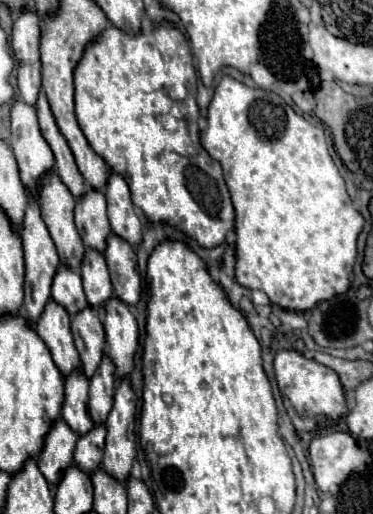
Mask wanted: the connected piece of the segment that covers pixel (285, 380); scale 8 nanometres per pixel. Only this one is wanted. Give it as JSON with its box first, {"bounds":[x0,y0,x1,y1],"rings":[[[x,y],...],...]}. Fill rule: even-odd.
{"bounds":[273,350,347,432],"rings":[[[279,350],[273,366],[286,412],[297,431],[316,432],[322,418],[327,422],[337,422],[347,414],[343,386],[331,368],[305,358],[297,350]]]}

